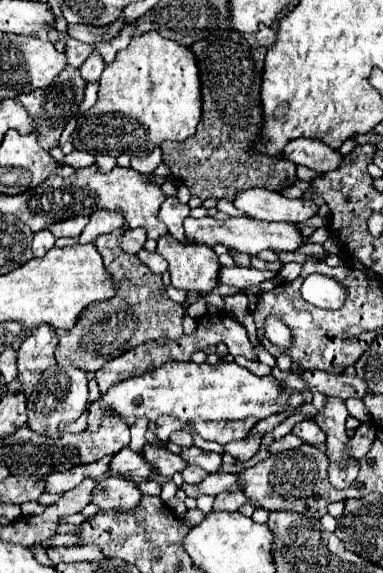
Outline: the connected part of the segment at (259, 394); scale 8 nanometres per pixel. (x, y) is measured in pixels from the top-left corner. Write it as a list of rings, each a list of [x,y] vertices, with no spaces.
[[[223,361],[221,365],[197,365],[197,363],[165,363],[145,375],[125,379],[111,387],[97,401],[89,403],[87,409],[87,431],[95,433],[103,419],[115,417],[125,421],[129,427],[137,419],[147,419],[155,423],[159,417],[173,417],[183,421],[205,419],[245,419],[257,417],[265,419],[269,415],[285,411],[287,405],[299,405],[301,395],[279,395],[279,385],[271,377],[255,377],[251,371],[237,363]]]

